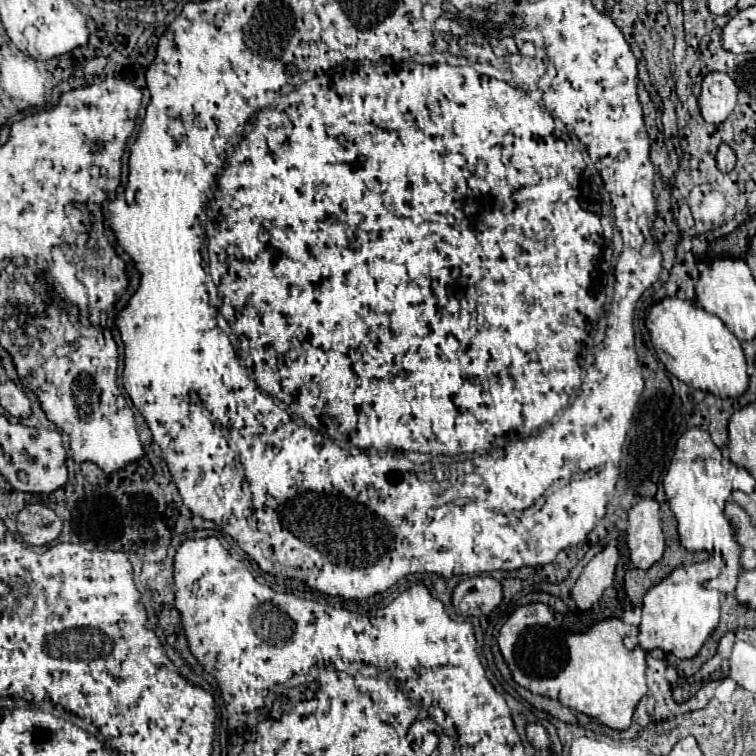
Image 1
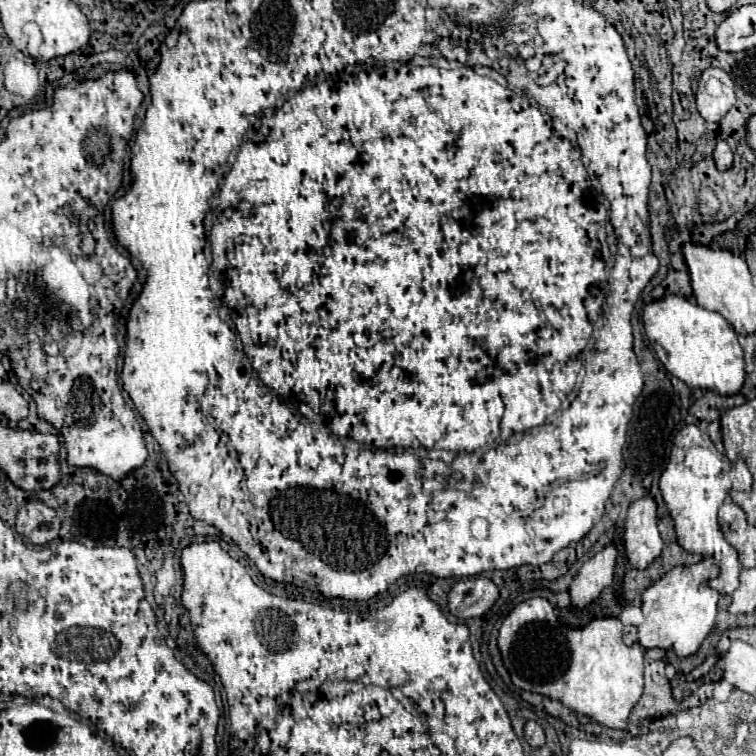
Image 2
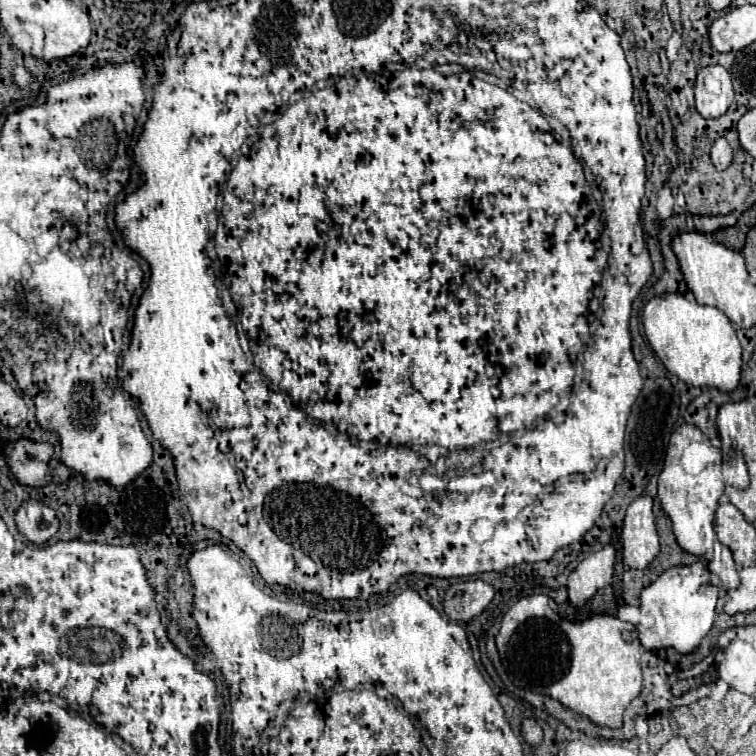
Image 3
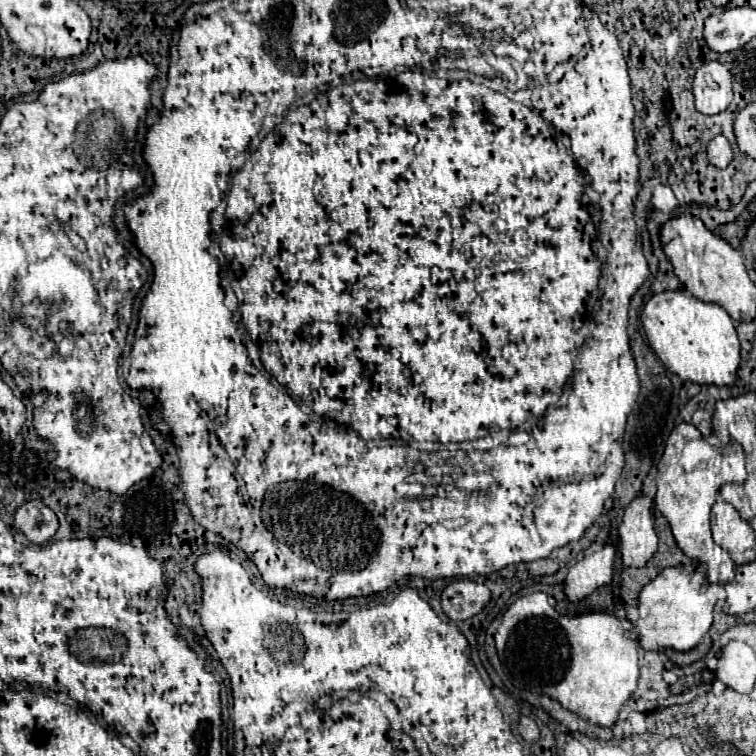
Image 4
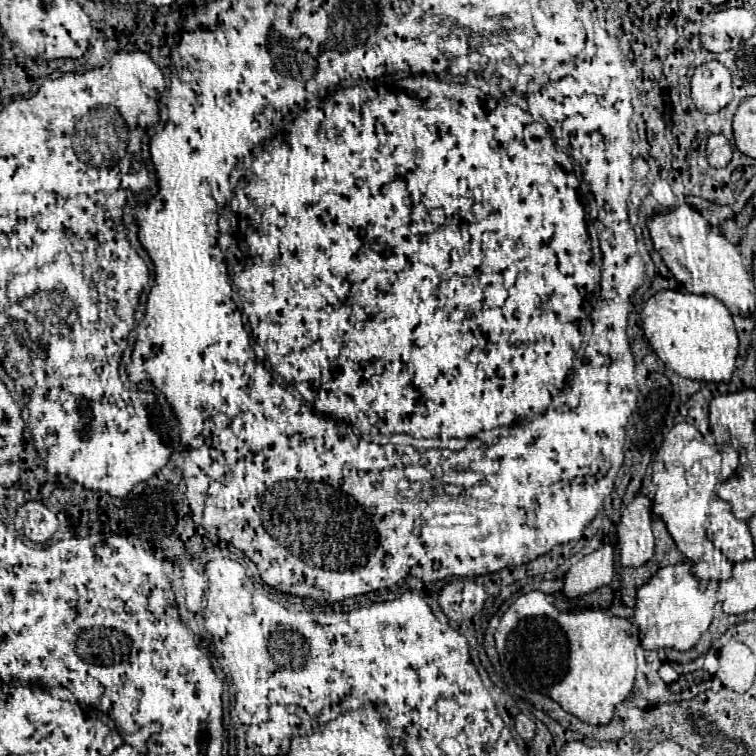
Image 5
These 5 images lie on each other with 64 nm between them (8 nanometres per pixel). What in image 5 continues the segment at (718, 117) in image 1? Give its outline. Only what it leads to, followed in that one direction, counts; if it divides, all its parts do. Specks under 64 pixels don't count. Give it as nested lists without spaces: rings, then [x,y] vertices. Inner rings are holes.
[[[710,60],[696,68],[692,78],[692,100],[700,112],[712,114],[732,100],[732,76],[718,62]]]

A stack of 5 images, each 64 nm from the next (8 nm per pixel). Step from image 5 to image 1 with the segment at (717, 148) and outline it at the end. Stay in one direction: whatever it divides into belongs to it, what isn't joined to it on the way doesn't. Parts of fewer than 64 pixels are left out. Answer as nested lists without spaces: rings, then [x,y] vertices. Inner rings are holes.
[[[722,144],[722,146],[718,148],[716,162],[718,162],[718,168],[720,168],[722,172],[730,172],[730,170],[736,166],[736,154],[734,154],[734,150],[732,150],[728,144]]]

